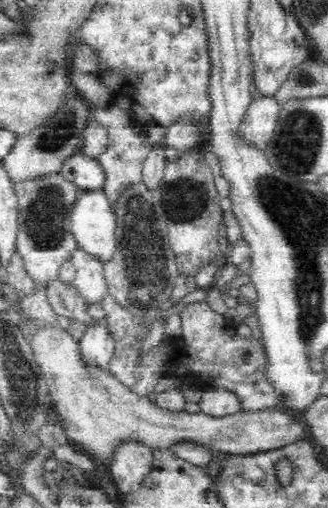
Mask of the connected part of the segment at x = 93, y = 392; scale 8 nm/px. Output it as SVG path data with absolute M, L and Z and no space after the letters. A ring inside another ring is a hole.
M57 324L37 333L31 349L35 354L33 362L41 368L49 386L54 413L59 416L66 437L69 441L77 443L78 449L85 453L93 461L93 465L103 473L110 473L111 465L114 464L115 457L118 456L118 451L123 445L137 444L152 450L167 451L181 445L193 444L234 454L252 454L280 448L304 437L303 426L293 424L289 418L279 414L275 409L267 409L257 414L237 411L224 417L211 418L199 413L187 413L185 410L171 412L159 408L153 401L153 397L136 395L124 389L123 386L119 386L119 383L113 381L108 372L99 374L85 372L83 363L79 360L78 343L72 339L67 330L63 330Z

